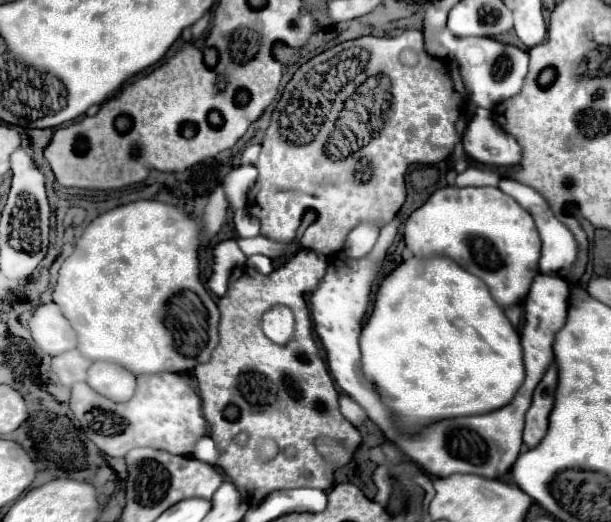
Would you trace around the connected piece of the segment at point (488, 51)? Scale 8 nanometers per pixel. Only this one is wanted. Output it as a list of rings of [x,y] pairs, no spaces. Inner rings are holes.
[[[448,29],[428,31],[424,33],[424,37],[430,41],[438,41],[444,49],[448,49],[448,57],[458,63],[460,75],[466,81],[464,85],[470,95],[470,101],[474,101],[478,107],[492,109],[498,103],[520,93],[524,77],[528,73],[528,53],[526,51],[514,45],[500,43],[490,37],[454,37]]]

